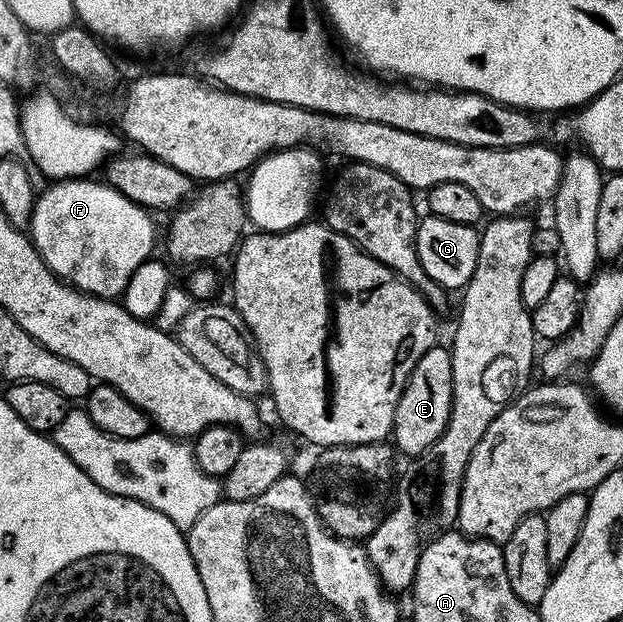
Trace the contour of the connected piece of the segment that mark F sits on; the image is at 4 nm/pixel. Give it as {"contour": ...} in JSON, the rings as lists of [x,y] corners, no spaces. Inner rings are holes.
{"contour":[[[82,177],[57,181],[48,186],[44,193],[36,196],[33,218],[27,224],[27,231],[33,246],[59,279],[65,280],[79,291],[113,301],[126,294],[135,271],[144,263],[150,262],[152,255],[149,254],[157,243],[157,227],[153,224],[154,216],[146,208],[132,203],[108,183],[92,183],[93,181],[92,178]]]}

